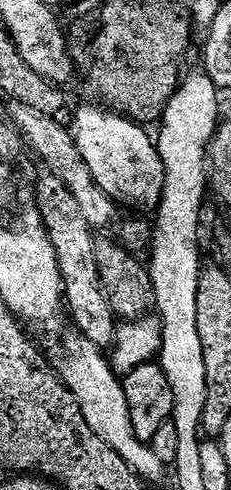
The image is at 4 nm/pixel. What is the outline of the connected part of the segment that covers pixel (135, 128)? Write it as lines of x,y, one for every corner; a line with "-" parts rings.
88,105
85,109
78,110
76,118
70,121
70,132
76,140
78,151
90,175
94,175
94,183
98,183
98,187
102,187
102,191
106,191
106,195
110,195
110,199
115,201
117,206
124,208
125,205
128,209
137,209
135,212
140,215
148,215
148,212
151,214
158,209
163,197
163,163
159,157
157,142
152,133
150,135
144,130
147,128
143,124
129,121
127,117
107,108
99,108

